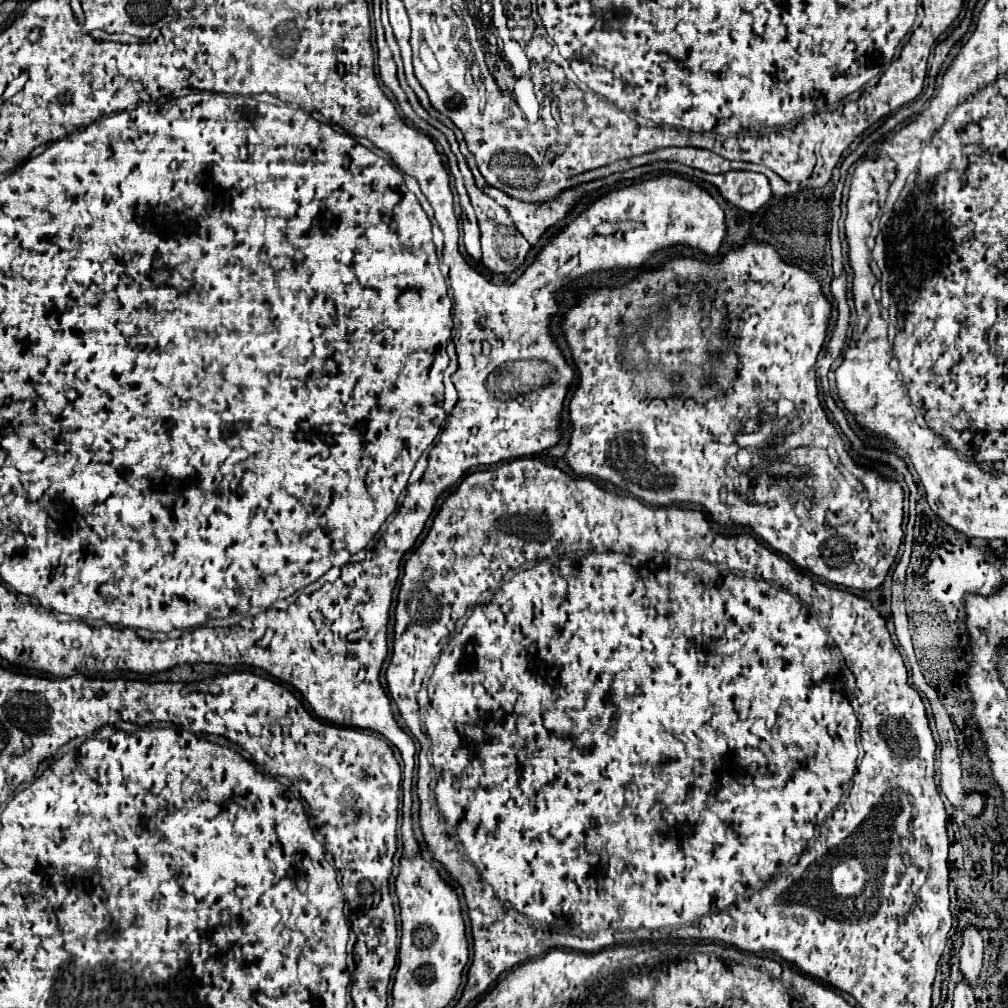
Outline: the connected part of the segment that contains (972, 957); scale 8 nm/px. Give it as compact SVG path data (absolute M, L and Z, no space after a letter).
M969 926L963 936L963 946L961 946L961 974L963 980L973 986L981 974L983 966L983 940L977 932L977 928Z

